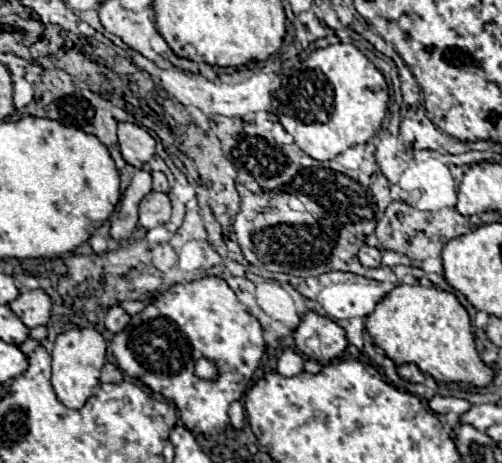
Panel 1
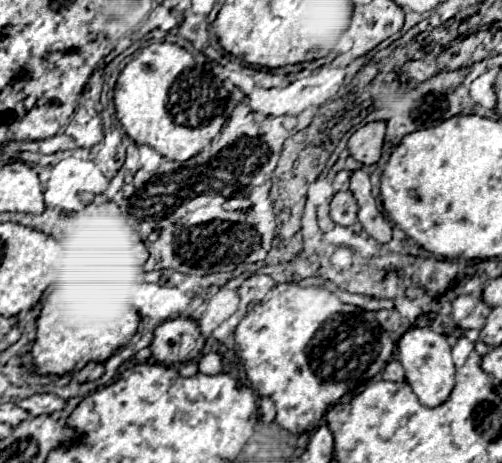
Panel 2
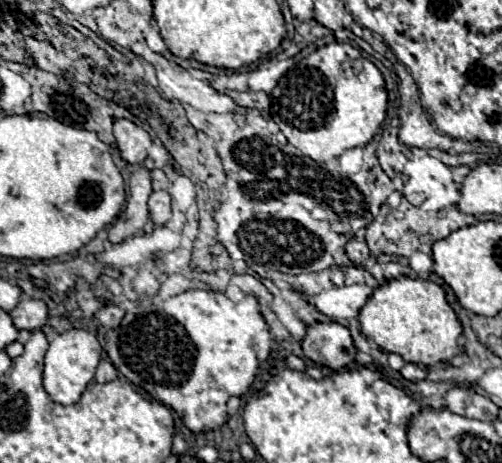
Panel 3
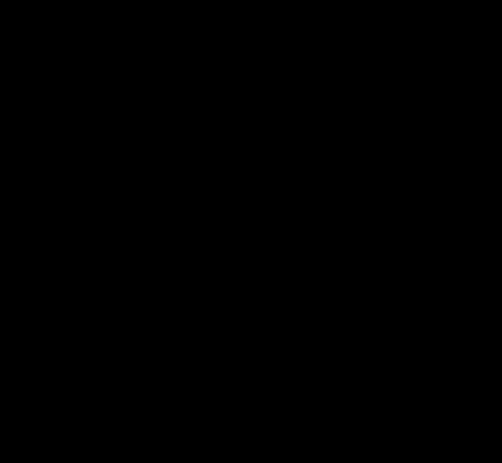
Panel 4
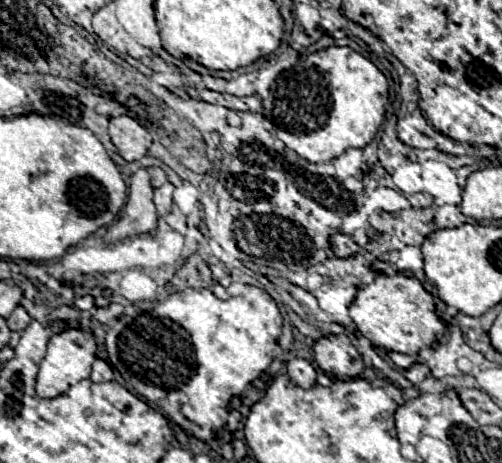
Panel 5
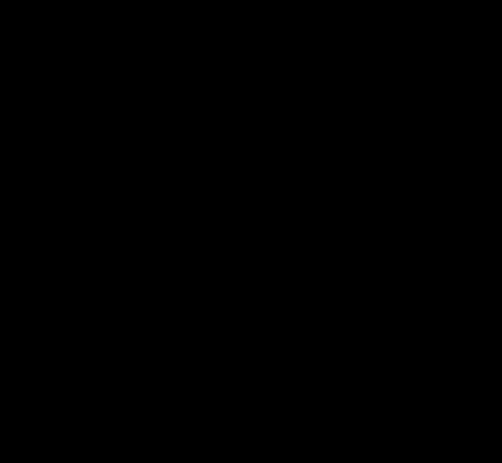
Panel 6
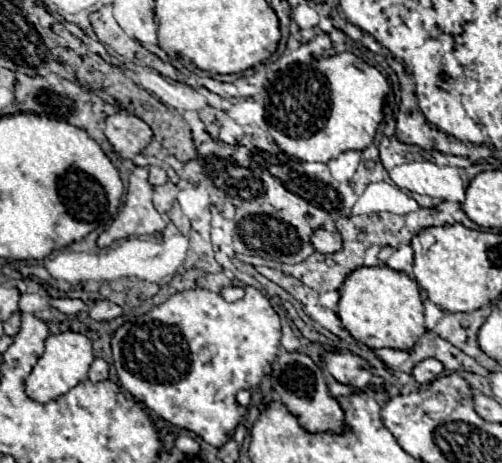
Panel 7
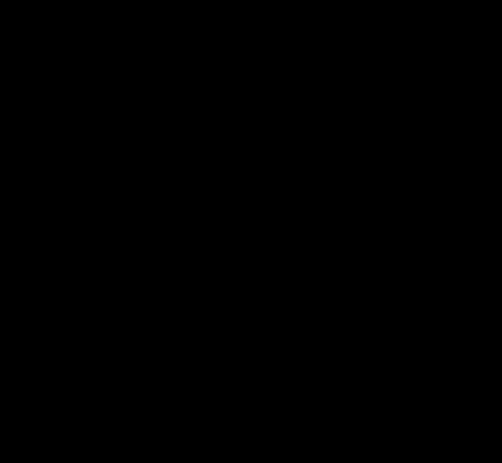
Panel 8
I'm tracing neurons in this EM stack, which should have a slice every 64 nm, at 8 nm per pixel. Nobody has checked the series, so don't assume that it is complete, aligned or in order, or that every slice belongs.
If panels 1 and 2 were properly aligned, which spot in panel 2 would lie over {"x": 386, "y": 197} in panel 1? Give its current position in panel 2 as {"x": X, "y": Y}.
{"x": 115, "y": 197}

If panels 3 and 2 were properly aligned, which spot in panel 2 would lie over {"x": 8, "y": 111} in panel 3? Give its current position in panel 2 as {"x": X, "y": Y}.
{"x": 493, "y": 111}

